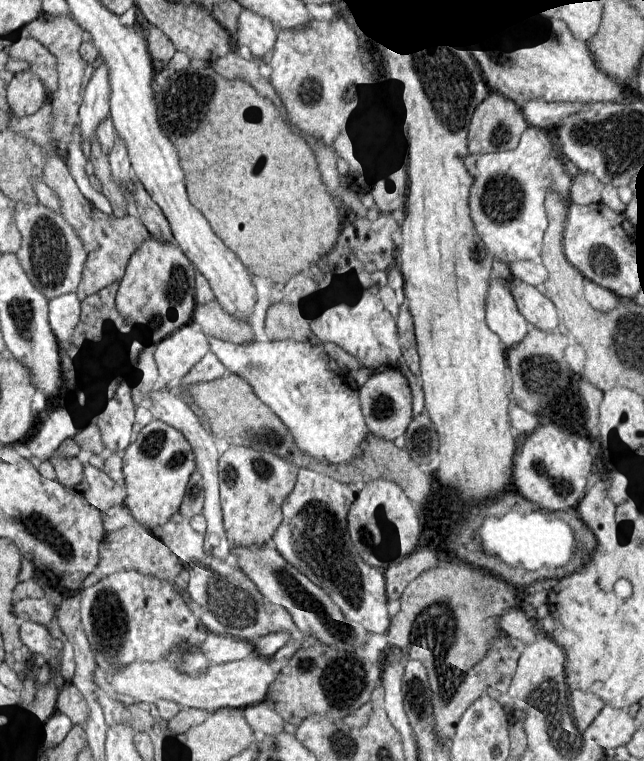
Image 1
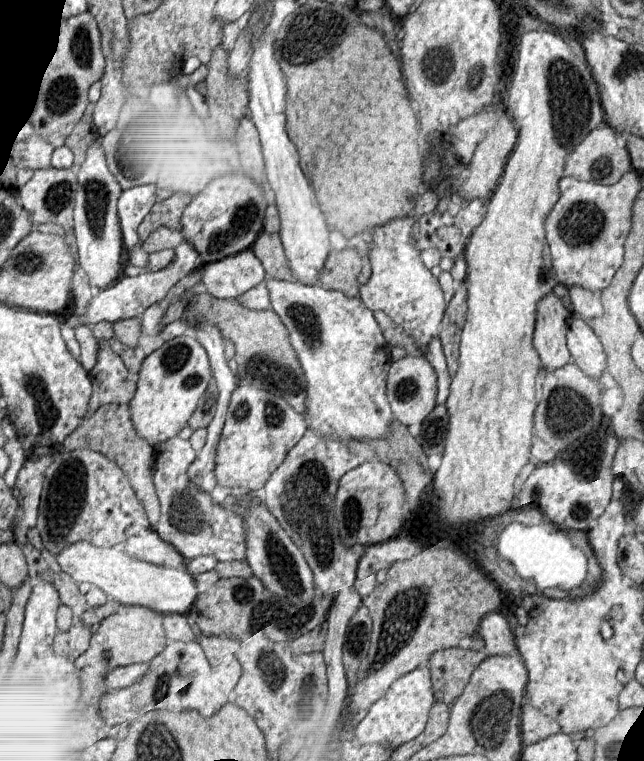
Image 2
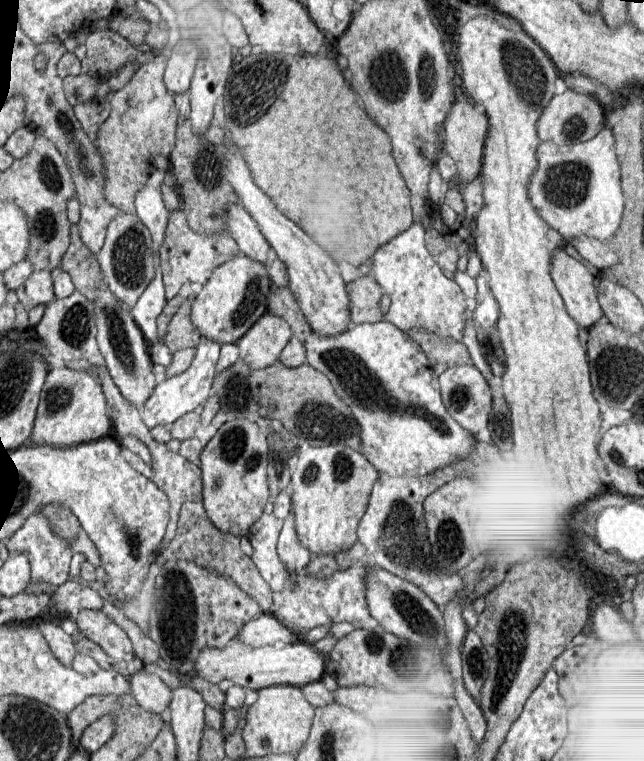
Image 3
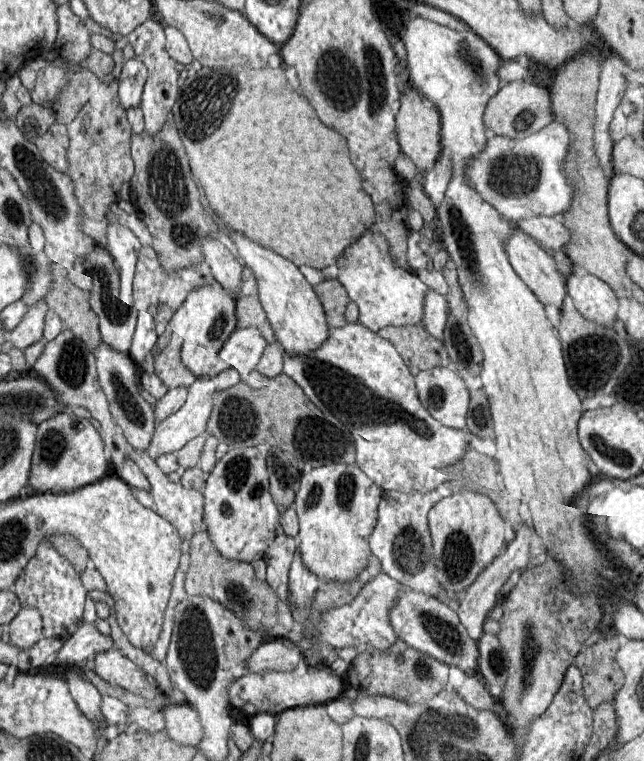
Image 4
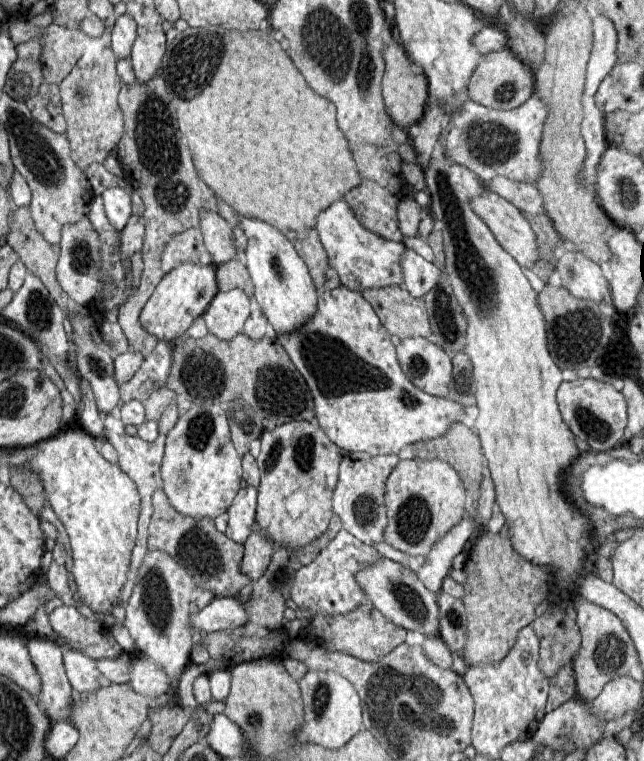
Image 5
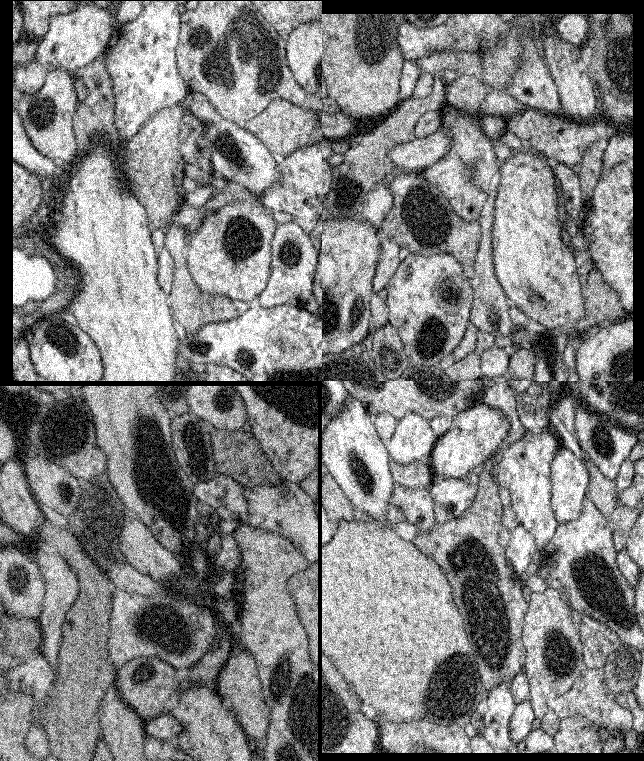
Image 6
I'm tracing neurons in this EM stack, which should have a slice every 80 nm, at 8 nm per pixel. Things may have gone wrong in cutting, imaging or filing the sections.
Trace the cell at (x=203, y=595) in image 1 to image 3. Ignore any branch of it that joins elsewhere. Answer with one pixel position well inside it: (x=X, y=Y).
(x=302, y=602)

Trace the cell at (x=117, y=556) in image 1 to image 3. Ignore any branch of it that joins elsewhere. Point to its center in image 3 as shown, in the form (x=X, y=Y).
(x=197, y=540)

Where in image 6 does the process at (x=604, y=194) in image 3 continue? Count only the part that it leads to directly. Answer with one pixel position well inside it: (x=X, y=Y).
(x=164, y=625)

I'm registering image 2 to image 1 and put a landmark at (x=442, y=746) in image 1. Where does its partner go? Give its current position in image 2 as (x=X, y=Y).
(x=364, y=699)

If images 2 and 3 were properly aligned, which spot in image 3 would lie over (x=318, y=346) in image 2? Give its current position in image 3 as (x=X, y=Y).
(x=363, y=384)

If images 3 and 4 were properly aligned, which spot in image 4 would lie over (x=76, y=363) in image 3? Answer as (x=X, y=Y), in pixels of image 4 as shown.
(x=71, y=404)

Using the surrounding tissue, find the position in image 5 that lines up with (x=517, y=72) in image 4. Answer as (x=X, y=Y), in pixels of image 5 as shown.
(x=505, y=41)

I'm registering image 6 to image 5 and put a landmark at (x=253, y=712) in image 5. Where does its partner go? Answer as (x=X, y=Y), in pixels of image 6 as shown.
(x=374, y=61)

